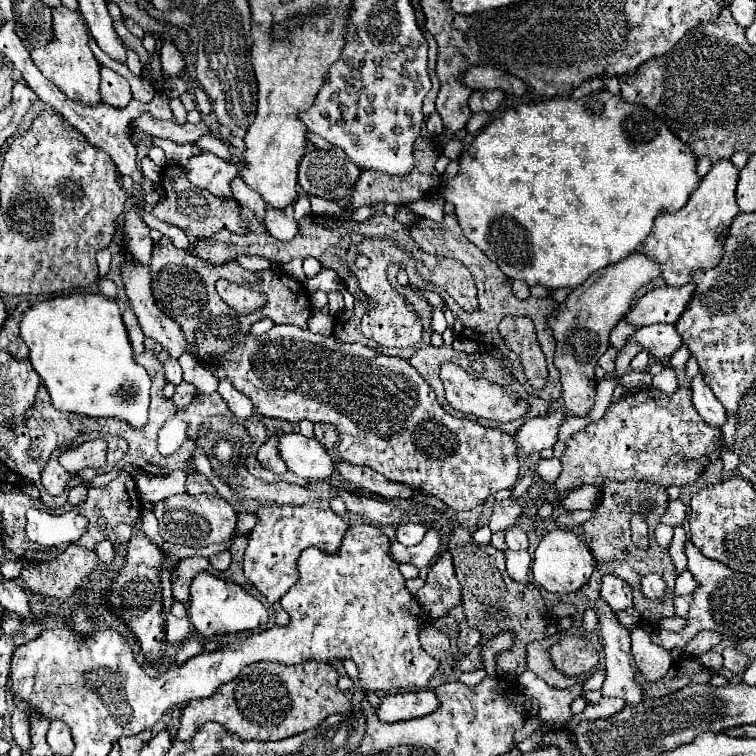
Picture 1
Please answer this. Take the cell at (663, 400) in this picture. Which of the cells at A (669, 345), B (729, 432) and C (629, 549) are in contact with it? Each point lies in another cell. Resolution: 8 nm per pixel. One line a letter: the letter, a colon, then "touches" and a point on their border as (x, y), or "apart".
A: apart
B: touches (723, 437)
C: touches (635, 480)

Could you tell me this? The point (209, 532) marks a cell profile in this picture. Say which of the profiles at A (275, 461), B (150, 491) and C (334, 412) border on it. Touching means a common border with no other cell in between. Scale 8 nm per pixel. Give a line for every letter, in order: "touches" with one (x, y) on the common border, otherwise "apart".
A: apart
B: touches (169, 496)
C: apart

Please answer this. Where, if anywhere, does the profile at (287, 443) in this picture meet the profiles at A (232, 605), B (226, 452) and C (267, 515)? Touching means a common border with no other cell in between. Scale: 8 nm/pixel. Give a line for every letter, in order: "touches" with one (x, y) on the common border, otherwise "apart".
A: apart
B: apart
C: apart

